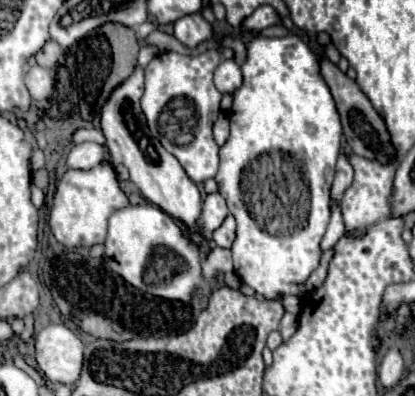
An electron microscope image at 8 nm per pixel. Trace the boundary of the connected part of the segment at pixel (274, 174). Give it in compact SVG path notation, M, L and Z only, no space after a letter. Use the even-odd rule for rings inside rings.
M288 34L284 38L264 38L264 36L256 36L250 40L250 46L248 46L248 58L246 62L242 64L242 74L244 74L244 84L232 94L234 98L234 104L232 104L232 110L228 114L230 118L230 138L226 140L226 144L220 148L220 168L218 168L218 174L216 174L216 182L218 182L218 188L220 192L226 196L226 202L228 202L228 210L234 214L236 218L236 238L232 242L232 258L234 258L234 270L238 274L238 278L248 284L250 288L256 290L256 294L262 294L264 298L276 298L278 294L288 294L290 292L290 286L292 284L300 284L300 282L306 282L308 276L318 268L318 262L320 262L320 240L326 232L326 226L328 226L328 220L330 220L330 186L332 186L332 180L334 180L334 166L336 166L336 160L338 160L338 154L340 154L340 148L342 148L342 126L340 126L340 120L338 120L338 110L336 110L336 104L330 96L330 90L326 88L326 82L322 80L320 76L320 66L318 66L318 58L316 54L296 36L296 34ZM270 150L282 150L282 152L288 152L292 156L298 158L298 152L300 152L300 158L304 162L298 160L292 160L290 156L286 158L276 158L276 156L264 156L264 158L258 158L260 154L264 152L270 152ZM258 158L258 164L256 164L256 172L254 172L254 180L250 184L246 184L246 188L240 188L240 176L242 176L242 168L250 162Z

